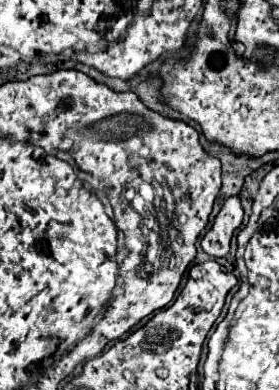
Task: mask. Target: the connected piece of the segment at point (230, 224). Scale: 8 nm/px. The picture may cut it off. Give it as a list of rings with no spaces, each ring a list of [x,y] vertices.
[[[231,196],[225,200],[221,212],[215,218],[215,224],[211,226],[211,230],[201,240],[203,252],[213,256],[213,258],[227,256],[231,236],[241,226],[241,222],[243,222],[243,208],[239,202],[239,196]]]

